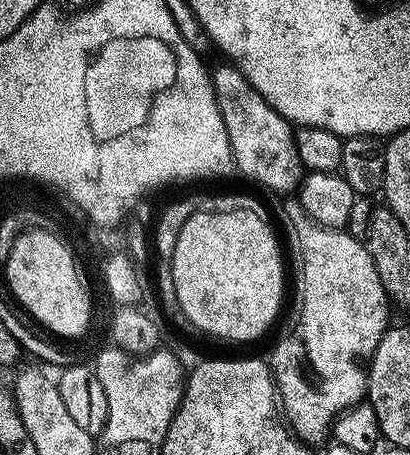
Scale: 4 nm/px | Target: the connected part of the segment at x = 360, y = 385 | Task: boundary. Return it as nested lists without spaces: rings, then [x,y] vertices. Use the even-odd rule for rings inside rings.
[[[361,363],[355,364],[354,370],[326,370],[326,374],[318,374],[318,370],[294,370],[294,374],[286,374],[282,370],[282,374],[273,374],[273,379],[283,415],[291,431],[300,438],[306,436],[306,430],[316,420],[331,421],[339,412],[356,406],[368,390],[368,374]],[[310,378],[322,382],[322,386],[310,386]]]

